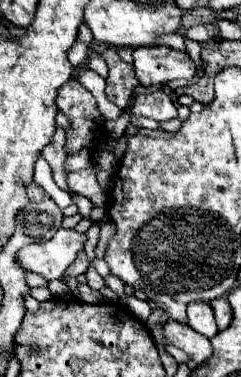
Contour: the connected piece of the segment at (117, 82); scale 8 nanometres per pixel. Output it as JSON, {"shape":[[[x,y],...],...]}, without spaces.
{"shape":[[[95,44],[93,50],[97,54],[103,56],[103,60],[109,66],[109,76],[107,76],[107,88],[105,94],[107,98],[119,108],[125,110],[129,98],[133,96],[135,88],[139,86],[139,82],[135,80],[135,72],[133,66],[123,62],[117,54],[117,48],[105,48],[103,44]]]}

